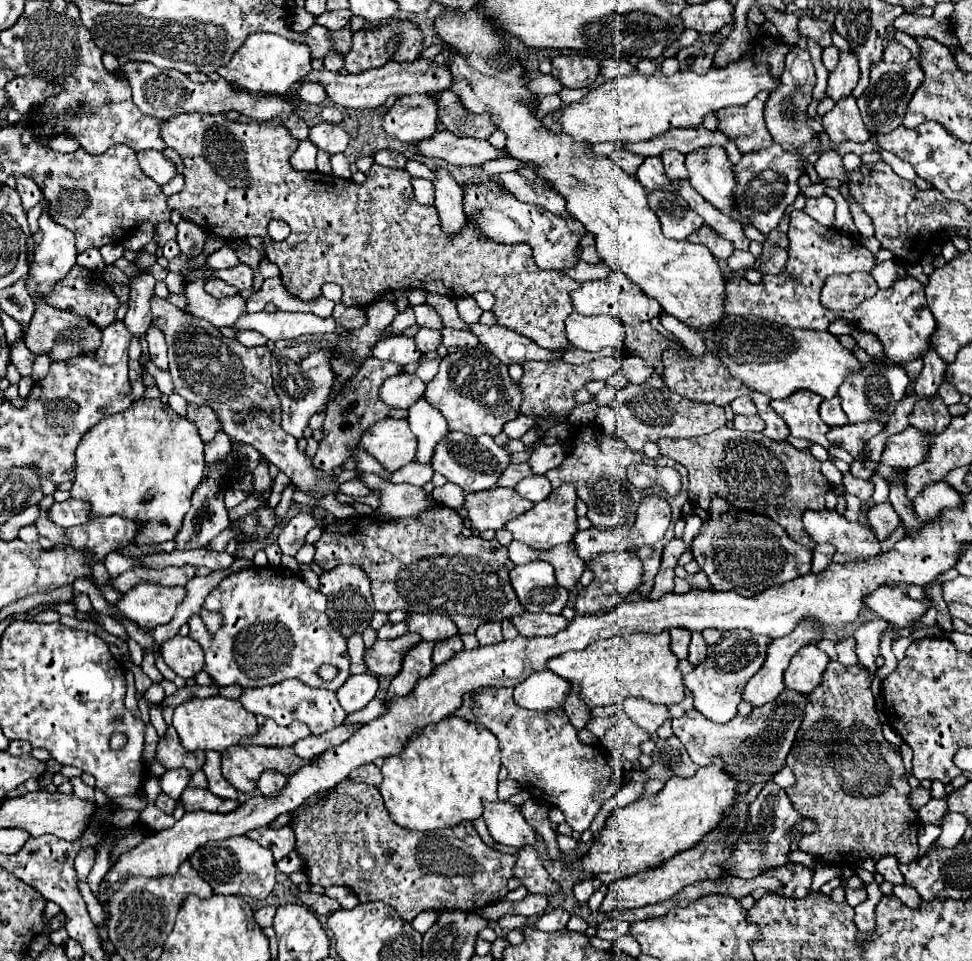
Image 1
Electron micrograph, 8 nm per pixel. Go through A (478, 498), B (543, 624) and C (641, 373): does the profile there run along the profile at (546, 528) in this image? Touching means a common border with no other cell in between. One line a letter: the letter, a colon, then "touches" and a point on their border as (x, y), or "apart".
A: touches (518, 515)
B: apart
C: apart

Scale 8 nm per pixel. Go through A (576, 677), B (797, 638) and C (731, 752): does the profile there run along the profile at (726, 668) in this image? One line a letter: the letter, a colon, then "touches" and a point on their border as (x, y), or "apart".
A: touches (683, 682)
B: touches (757, 671)
C: touches (713, 719)

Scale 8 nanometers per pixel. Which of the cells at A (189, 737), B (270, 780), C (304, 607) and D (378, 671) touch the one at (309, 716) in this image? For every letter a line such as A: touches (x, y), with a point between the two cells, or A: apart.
A: touches (246, 708)
B: apart
C: touches (292, 678)
D: apart

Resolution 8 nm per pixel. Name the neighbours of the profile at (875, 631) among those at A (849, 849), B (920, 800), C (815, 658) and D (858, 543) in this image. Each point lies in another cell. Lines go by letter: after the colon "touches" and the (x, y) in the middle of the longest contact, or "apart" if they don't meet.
A: touches (866, 667)
B: apart
C: apart
D: apart

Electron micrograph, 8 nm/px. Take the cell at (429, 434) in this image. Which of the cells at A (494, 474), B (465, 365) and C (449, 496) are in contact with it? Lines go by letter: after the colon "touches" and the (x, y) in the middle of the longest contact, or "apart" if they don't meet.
A: touches (436, 446)
B: touches (438, 411)
C: apart

